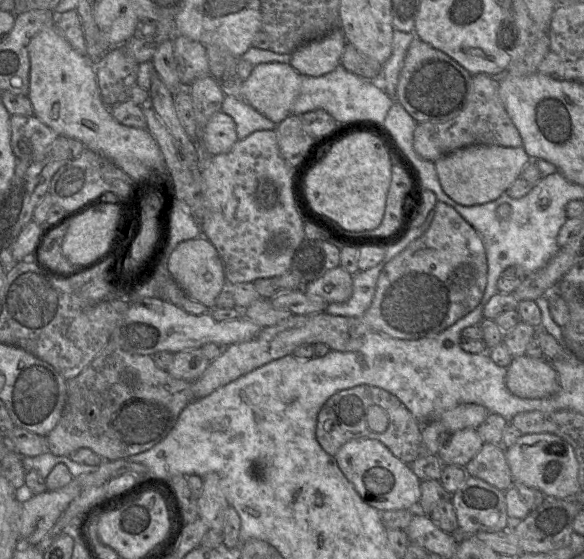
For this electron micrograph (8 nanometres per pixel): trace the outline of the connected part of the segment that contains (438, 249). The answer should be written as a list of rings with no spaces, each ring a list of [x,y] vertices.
[[[437,200],[435,216],[427,231],[394,256],[379,274],[375,295],[369,309],[358,317],[336,316],[320,311],[292,314],[274,326],[266,326],[250,341],[229,345],[224,354],[213,360],[206,371],[192,382],[194,399],[203,398],[218,388],[238,379],[273,360],[292,354],[303,344],[324,343],[336,351],[355,351],[363,338],[377,332],[397,339],[419,339],[434,336],[473,311],[480,303],[487,284],[488,264],[484,243],[478,232],[450,205]]]

